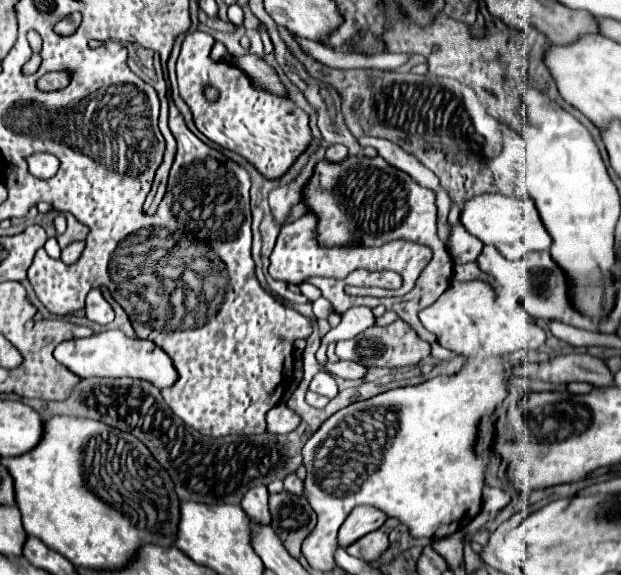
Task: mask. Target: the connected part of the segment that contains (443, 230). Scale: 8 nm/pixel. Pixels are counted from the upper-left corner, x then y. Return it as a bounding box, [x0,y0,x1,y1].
[360,137,450,243]

